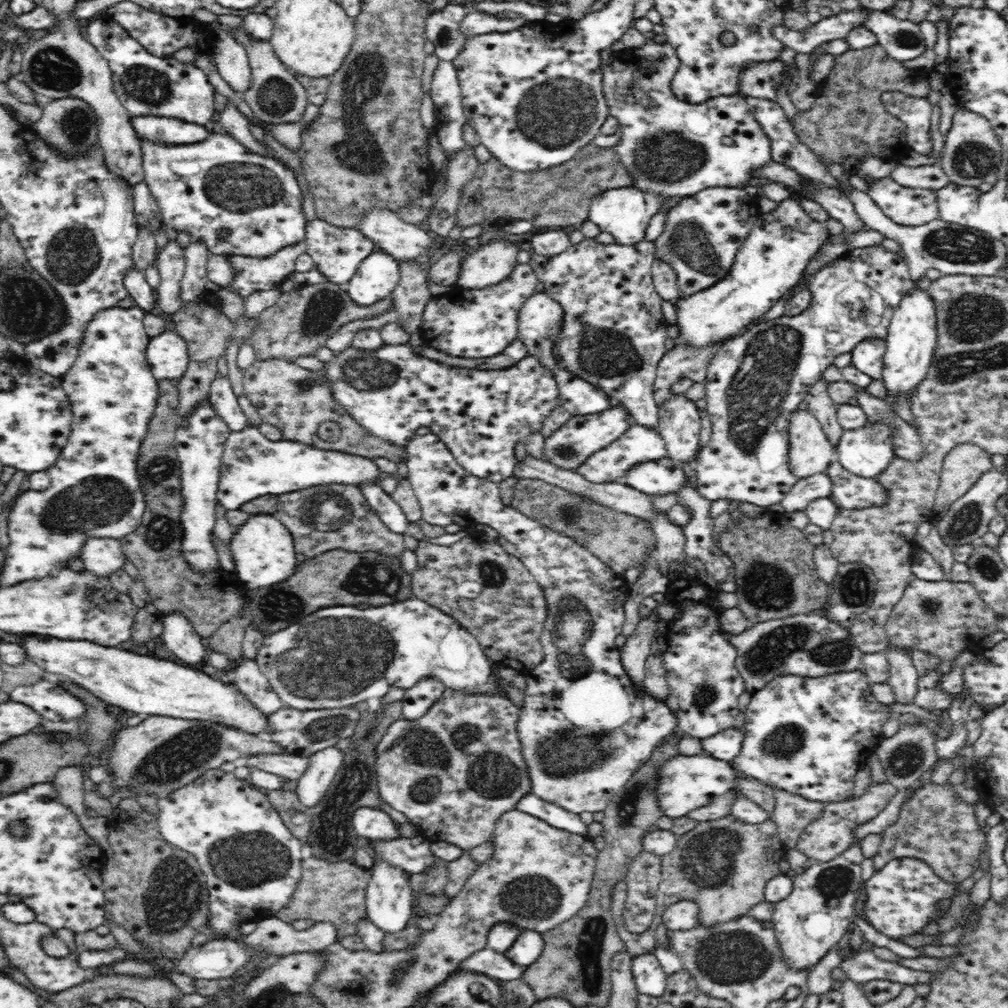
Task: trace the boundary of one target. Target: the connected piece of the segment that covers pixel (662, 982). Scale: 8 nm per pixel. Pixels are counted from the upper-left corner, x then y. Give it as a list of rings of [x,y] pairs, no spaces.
[[[653,952],[633,957],[631,969],[638,992],[648,997],[664,994],[669,974]]]

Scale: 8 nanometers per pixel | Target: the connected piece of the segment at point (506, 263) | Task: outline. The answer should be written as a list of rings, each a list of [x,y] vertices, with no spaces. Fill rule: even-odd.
[[[504,240],[480,245],[476,252],[465,254],[456,285],[462,288],[490,288],[504,282],[519,264],[516,261],[518,253],[516,244]]]

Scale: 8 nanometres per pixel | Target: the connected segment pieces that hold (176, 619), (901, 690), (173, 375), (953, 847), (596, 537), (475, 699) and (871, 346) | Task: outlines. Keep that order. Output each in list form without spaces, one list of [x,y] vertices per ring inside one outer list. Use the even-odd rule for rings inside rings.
[[[166,615],[160,617],[164,632],[161,634],[162,641],[168,650],[172,651],[186,664],[196,664],[207,658],[207,648],[202,645],[202,636],[196,634],[196,630],[184,615]]]
[[[894,645],[888,646],[884,654],[890,665],[887,683],[894,691],[895,702],[912,704],[918,690],[918,671],[911,655],[904,648]]]
[[[164,331],[148,342],[146,362],[157,381],[183,378],[189,363],[186,341],[175,331]]]
[[[931,780],[919,788],[908,787],[908,791],[910,791],[908,802],[902,804],[898,820],[882,833],[883,840],[879,851],[872,858],[875,872],[892,860],[909,857],[926,862],[946,882],[962,882],[969,876],[978,873],[980,866],[978,858],[986,845],[986,833],[984,833],[984,826],[980,826],[980,818],[976,817],[976,810],[972,804],[969,805],[954,795],[954,791],[957,789],[949,783],[934,784]]]
[[[518,478],[512,506],[528,518],[534,516],[536,522],[546,527],[552,526],[553,531],[573,538],[620,574],[628,568],[638,567],[648,553],[655,551],[655,534],[648,521],[606,508],[589,498],[572,494],[540,479]],[[544,510],[550,514],[542,516]]]
[[[444,688],[442,696],[430,706],[428,713],[423,718],[414,721],[406,721],[406,719],[400,718],[388,728],[386,734],[378,742],[378,746],[374,750],[376,753],[374,766],[381,800],[388,803],[395,811],[400,811],[406,815],[409,822],[417,826],[420,833],[437,836],[439,841],[450,842],[450,844],[454,844],[465,851],[485,842],[491,842],[498,818],[505,812],[514,809],[518,800],[524,794],[531,792],[528,765],[522,757],[522,745],[518,739],[517,723],[520,716],[520,707],[515,706],[502,692],[498,696],[490,696],[489,694],[466,694],[461,690]]]
[[[884,338],[864,339],[851,350],[851,365],[872,379],[881,379],[886,349]]]

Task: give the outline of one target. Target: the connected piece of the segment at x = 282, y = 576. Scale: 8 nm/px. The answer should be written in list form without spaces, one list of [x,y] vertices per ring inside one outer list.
[[[274,514],[250,515],[235,529],[229,548],[235,564],[235,576],[244,593],[285,582],[296,572],[299,564],[292,535]]]

